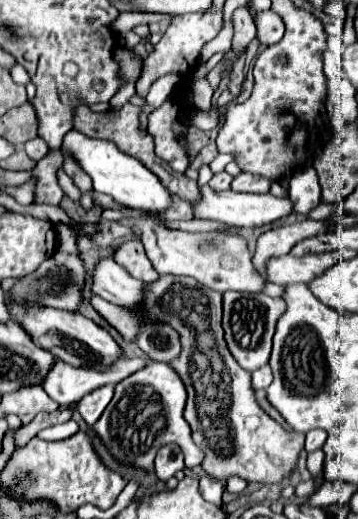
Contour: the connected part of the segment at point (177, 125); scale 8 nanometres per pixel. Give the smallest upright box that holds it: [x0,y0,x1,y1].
[147,101,189,173]

